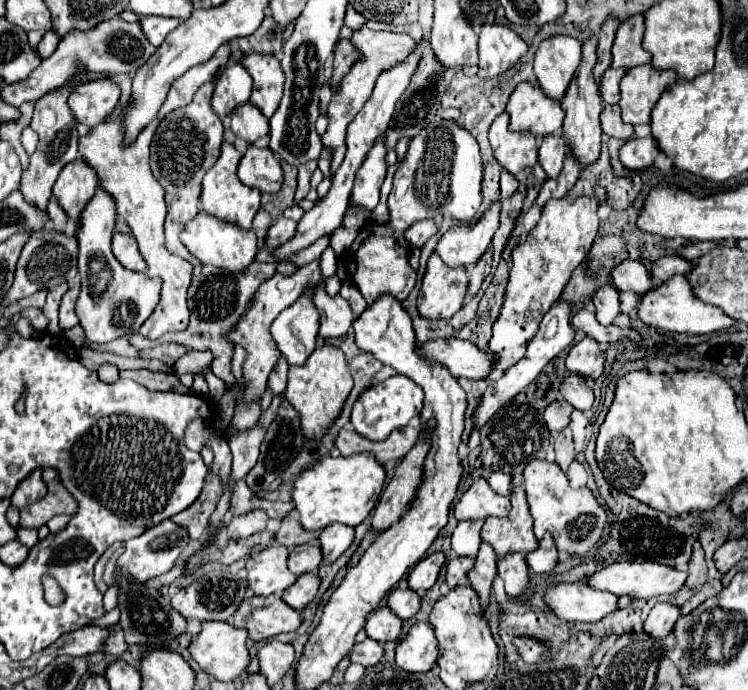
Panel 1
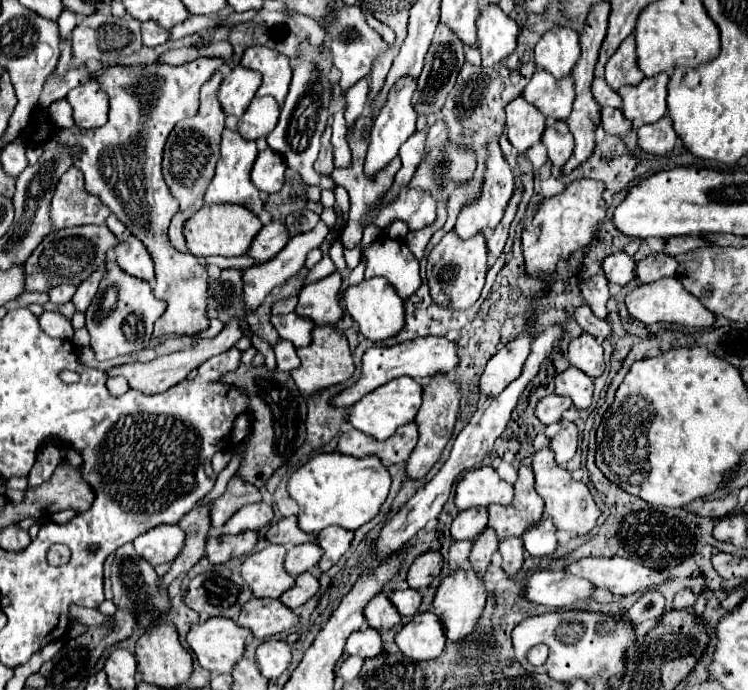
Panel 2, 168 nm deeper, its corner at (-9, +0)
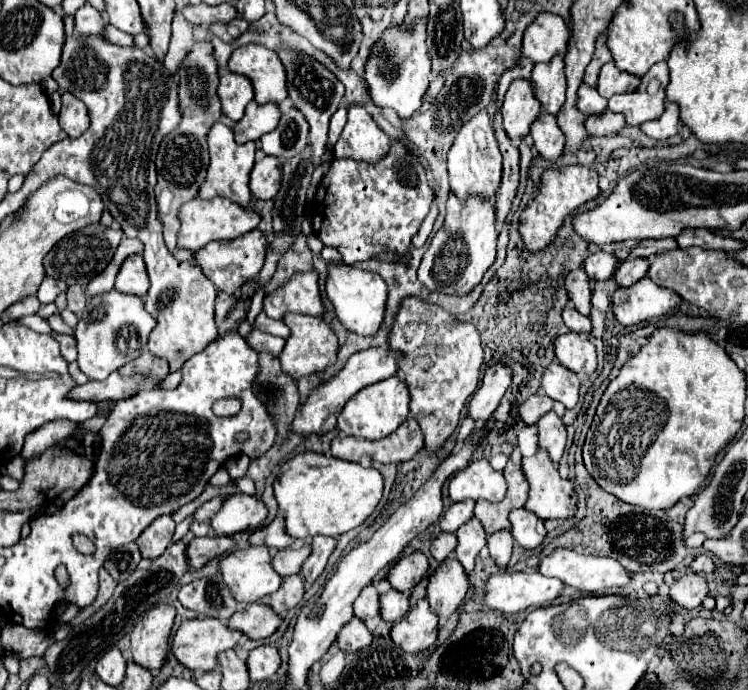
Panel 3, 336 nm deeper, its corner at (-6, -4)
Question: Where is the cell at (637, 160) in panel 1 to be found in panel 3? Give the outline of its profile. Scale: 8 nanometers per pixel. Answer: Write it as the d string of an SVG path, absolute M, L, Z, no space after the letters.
M668 103L666 111L662 113L660 119L640 125L640 129L654 141L664 141L664 139L674 137L678 133L678 127L680 127L680 119L678 119L676 103Z

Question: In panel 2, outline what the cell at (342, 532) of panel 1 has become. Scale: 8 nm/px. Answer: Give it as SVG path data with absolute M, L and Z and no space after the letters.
M327 527L317 535L317 541L319 541L319 547L323 549L323 557L319 559L317 567L319 571L327 571L349 549L353 541L353 531L345 531L343 527Z

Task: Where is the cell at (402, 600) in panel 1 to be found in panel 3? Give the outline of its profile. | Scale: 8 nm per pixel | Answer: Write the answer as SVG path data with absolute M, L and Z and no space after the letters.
M390 589L388 593L380 595L380 615L384 621L398 621L408 613L408 609L410 597L406 593Z

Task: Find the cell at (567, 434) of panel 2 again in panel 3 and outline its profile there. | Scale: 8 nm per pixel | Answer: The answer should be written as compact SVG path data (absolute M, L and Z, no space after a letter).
M550 411L536 423L536 427L538 427L540 449L546 449L552 461L558 465L566 449L566 425L554 411Z

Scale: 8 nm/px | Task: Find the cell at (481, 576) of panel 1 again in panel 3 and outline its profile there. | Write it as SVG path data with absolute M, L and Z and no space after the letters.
M470 519L466 525L462 525L456 531L458 537L458 547L456 547L456 557L464 565L468 573L474 571L474 561L480 555L480 549L486 545L486 531L478 519Z

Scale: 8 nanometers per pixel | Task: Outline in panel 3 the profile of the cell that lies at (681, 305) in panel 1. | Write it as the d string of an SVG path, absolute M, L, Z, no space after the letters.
M646 277L638 283L634 283L632 287L620 287L614 293L614 299L612 299L612 311L622 325L636 325L636 323L642 323L642 321L662 317L668 311L676 309L680 303L682 303L682 297L678 293L674 293L666 287L656 287L656 283L650 277Z

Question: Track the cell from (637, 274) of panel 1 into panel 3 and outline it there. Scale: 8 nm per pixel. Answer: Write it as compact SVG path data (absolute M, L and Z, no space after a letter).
M598 251L594 255L590 255L584 261L584 271L590 275L590 279L594 281L606 281L614 275L616 267L618 267L618 259L606 251Z

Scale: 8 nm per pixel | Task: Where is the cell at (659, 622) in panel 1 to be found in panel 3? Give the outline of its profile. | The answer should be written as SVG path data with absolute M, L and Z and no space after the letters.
M690 573L690 575L684 575L682 579L674 581L674 585L670 587L670 601L676 603L678 607L684 607L684 609L694 609L698 607L704 597L706 597L708 589L706 589L706 581L696 575L696 573Z

